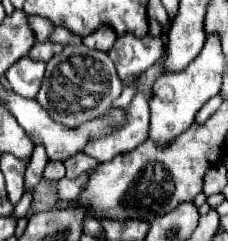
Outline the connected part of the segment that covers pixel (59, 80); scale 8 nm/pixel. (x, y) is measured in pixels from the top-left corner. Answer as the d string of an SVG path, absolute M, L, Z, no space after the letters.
M67 45L65 51L47 63L45 79L35 101L53 121L65 123L67 127L79 127L81 123L99 117L103 111L109 111L113 99L117 99L121 91L123 83L107 53L89 49L85 45Z

